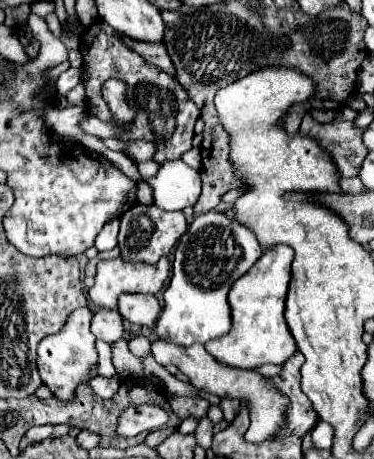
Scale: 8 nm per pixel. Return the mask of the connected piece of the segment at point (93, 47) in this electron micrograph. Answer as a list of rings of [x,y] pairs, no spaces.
[[[97,22],[95,28],[91,28],[83,40],[81,40],[81,54],[83,54],[83,64],[87,68],[87,112],[91,116],[97,116],[101,120],[113,120],[107,104],[101,98],[101,84],[109,78],[119,78],[127,82],[127,98],[129,104],[135,106],[137,116],[131,124],[131,132],[123,136],[123,140],[131,138],[145,138],[157,144],[157,154],[155,162],[165,162],[165,160],[177,160],[181,158],[183,152],[191,148],[191,138],[193,138],[193,126],[199,118],[199,108],[189,102],[185,90],[171,78],[167,72],[159,70],[155,64],[145,62],[139,54],[127,50],[119,40],[115,30],[107,26],[105,22]]]

